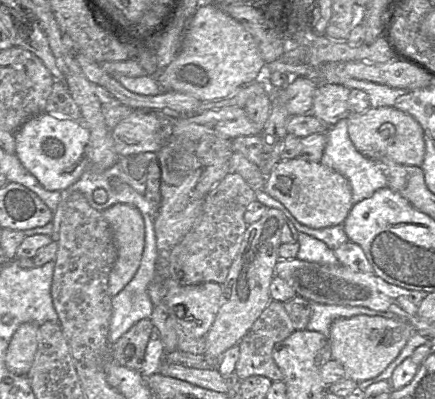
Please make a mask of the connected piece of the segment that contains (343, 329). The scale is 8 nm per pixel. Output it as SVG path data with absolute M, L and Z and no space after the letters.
M367 315L339 318L330 327L331 356L342 364L348 378L359 383L381 374L398 357L415 333L415 328L402 319Z

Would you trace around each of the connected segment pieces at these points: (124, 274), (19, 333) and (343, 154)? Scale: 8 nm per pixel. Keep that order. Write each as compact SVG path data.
M118 203L100 211L108 223L117 251L117 258L108 277L108 293L116 296L137 272L145 244L145 224L133 205Z
M26 322L15 331L5 355L7 369L16 375L26 376L38 347L39 324Z
M341 119L325 132L327 143L320 163L339 172L349 182L353 204L371 197L377 190L388 186L386 174L380 161L362 155L354 146L348 134L348 119Z

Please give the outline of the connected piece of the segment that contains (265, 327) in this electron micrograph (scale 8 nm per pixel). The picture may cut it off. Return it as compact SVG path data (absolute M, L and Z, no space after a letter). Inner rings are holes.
M271 300L266 309L253 323L248 332L238 342L239 359L235 366L234 377L244 380L253 375L260 375L273 381L283 381L283 374L272 357L274 345L289 337L295 331L283 303Z

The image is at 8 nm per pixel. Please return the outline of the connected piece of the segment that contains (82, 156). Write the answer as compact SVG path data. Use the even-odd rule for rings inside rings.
M41 113L23 124L16 133L15 155L48 191L63 191L79 180L88 168L89 130L80 122Z

